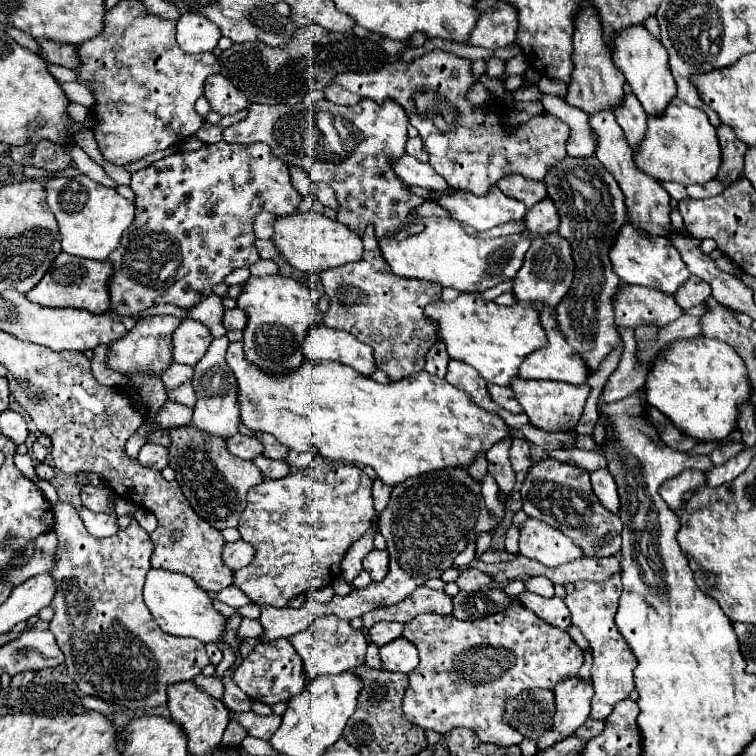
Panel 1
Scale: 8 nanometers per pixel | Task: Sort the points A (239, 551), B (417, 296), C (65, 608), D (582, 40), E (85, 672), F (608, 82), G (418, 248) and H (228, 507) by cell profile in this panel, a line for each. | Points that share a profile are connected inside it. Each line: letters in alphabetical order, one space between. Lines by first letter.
A
B
C E
D F
G
H

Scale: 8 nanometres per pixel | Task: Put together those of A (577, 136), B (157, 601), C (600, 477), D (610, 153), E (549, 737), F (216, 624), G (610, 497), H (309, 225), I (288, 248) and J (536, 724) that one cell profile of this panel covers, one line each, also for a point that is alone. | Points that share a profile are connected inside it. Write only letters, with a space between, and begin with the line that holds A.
A
B F
C G
D
E
H I
J

